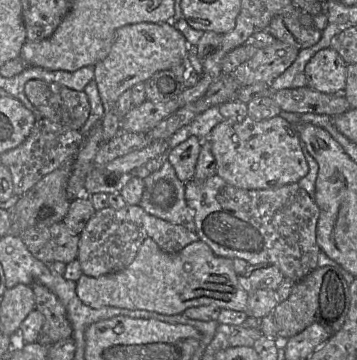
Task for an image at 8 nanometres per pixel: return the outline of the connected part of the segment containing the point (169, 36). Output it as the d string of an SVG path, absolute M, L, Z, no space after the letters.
M143 22L125 25L116 30L109 54L94 65L94 80L104 108L100 124L105 142L122 132L122 118L119 118L117 110L118 98L134 85L145 83L155 73L185 63L189 55L188 41L172 23Z

